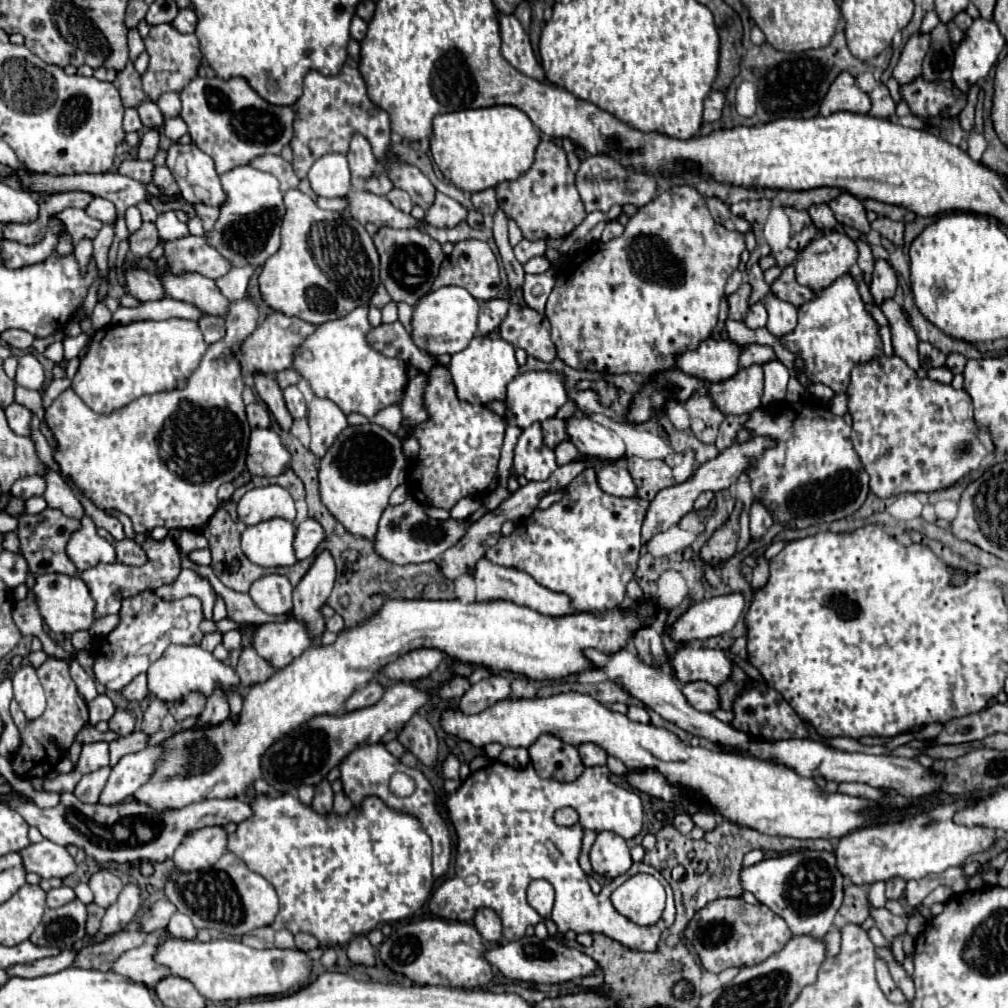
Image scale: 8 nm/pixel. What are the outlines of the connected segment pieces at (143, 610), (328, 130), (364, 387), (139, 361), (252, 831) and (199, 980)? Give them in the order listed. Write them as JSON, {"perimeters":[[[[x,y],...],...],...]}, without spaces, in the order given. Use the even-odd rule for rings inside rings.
{"perimeters":[[[[146,590],[142,594],[136,594],[134,598],[122,598],[120,592],[116,596],[122,602],[120,622],[108,636],[98,642],[98,652],[92,652],[94,676],[108,690],[118,692],[128,686],[138,674],[146,672],[166,652],[170,644],[190,646],[202,642],[204,634],[200,630],[200,622],[204,620],[204,616],[202,602],[196,596],[180,598],[176,602],[158,598],[154,590]],[[182,622],[186,622],[186,626]]],[[[348,56],[342,70],[336,76],[322,76],[320,72],[308,72],[304,78],[304,94],[292,106],[296,112],[294,120],[294,138],[290,142],[294,150],[294,172],[298,178],[306,178],[310,166],[330,152],[348,152],[348,144],[354,132],[360,132],[372,144],[374,156],[382,156],[386,152],[386,144],[390,142],[390,120],[388,114],[376,108],[366,96],[366,84],[358,70],[358,62]]],[[[368,306],[356,308],[342,320],[330,320],[320,324],[294,352],[292,368],[308,380],[318,398],[332,400],[344,414],[364,414],[372,418],[382,408],[400,400],[406,384],[406,364],[398,358],[386,358],[372,350],[364,336],[370,330]]],[[[184,318],[106,328],[96,330],[92,336],[88,354],[72,380],[72,388],[76,382],[76,394],[84,400],[84,404],[100,414],[110,414],[144,394],[184,386],[186,378],[200,364],[208,348],[198,322]]],[[[254,794],[250,806],[252,806],[254,816],[250,816],[250,818],[244,820],[244,822],[240,822],[240,824],[238,824],[238,830],[228,835],[228,850],[234,852],[236,856],[240,856],[252,872],[260,874],[262,878],[266,878],[266,880],[274,886],[274,890],[276,890],[276,894],[278,894],[278,898],[280,898],[280,912],[278,912],[276,920],[270,924],[272,930],[276,930],[276,932],[278,932],[278,930],[290,930],[292,934],[308,932],[308,934],[312,934],[312,936],[318,938],[320,946],[340,946],[340,944],[350,942],[350,940],[352,940],[354,936],[358,936],[358,934],[368,934],[370,930],[374,930],[374,928],[380,926],[380,924],[408,918],[408,916],[412,916],[418,908],[422,908],[422,906],[426,904],[426,900],[428,900],[428,896],[430,896],[430,892],[432,892],[432,884],[434,884],[432,864],[430,864],[430,860],[432,860],[432,842],[430,842],[430,836],[424,832],[422,822],[420,822],[416,816],[398,812],[398,810],[390,808],[388,804],[384,804],[384,802],[382,802],[380,798],[376,798],[376,796],[366,796],[360,804],[352,806],[352,810],[350,810],[348,814],[344,814],[344,816],[334,814],[334,812],[330,812],[330,814],[318,814],[312,806],[302,804],[296,796],[290,796],[290,794],[276,796],[276,798],[270,798],[270,796],[266,796],[266,794]]],[[[164,936],[158,942],[154,960],[166,966],[174,976],[184,978],[196,986],[196,990],[212,1002],[246,1000],[254,996],[280,996],[308,976],[308,956],[302,950],[254,950],[238,940],[178,940]]]]}

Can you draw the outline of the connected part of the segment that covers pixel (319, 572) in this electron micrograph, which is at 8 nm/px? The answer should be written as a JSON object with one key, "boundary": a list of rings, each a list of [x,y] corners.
{"boundary":[[[322,550],[310,570],[294,588],[294,616],[298,620],[310,620],[314,624],[314,632],[318,632],[318,640],[324,632],[324,618],[320,616],[320,606],[328,600],[332,586],[336,580],[336,564],[328,550]]]}

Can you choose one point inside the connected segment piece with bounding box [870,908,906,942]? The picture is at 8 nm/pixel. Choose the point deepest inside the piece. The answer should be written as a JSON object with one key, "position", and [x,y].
{"position":[891,926]}

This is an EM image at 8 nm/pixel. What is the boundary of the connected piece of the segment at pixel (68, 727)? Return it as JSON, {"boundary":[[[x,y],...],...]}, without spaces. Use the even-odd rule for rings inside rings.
{"boundary":[[[48,658],[38,668],[38,678],[40,678],[40,684],[42,684],[42,688],[46,692],[46,700],[48,700],[46,712],[38,720],[26,722],[22,710],[18,706],[14,706],[14,702],[10,704],[10,714],[14,718],[14,724],[20,730],[20,738],[22,738],[18,750],[12,754],[12,770],[16,776],[26,778],[26,780],[44,778],[48,772],[52,772],[56,768],[56,764],[66,756],[76,734],[88,724],[88,704],[78,694],[76,684],[70,678],[66,660]]]}

